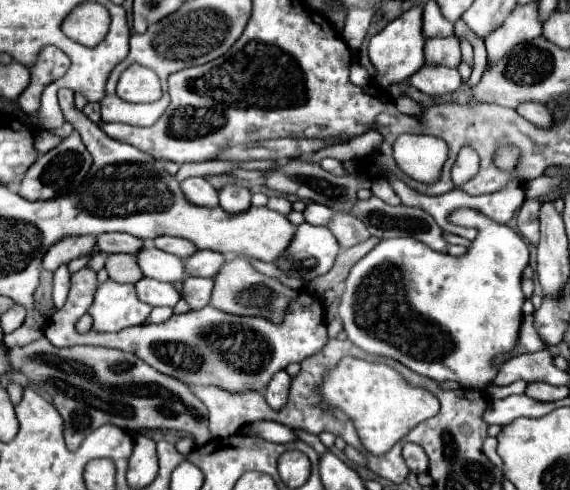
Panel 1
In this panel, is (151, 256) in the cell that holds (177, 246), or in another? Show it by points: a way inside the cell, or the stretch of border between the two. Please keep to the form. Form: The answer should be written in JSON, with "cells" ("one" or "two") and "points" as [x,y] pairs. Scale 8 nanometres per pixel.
{"cells":"two","points":[[151,242],[155,247],[157,247],[157,249],[166,251],[167,253],[172,253],[173,255],[179,256],[183,260]]}

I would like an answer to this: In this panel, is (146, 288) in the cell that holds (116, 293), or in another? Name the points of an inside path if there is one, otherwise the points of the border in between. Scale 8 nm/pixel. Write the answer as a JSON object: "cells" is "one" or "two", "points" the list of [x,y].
{"cells":"two","points":[[134,284],[139,299],[143,301],[143,303],[148,303],[149,305],[152,305],[154,308]]}

